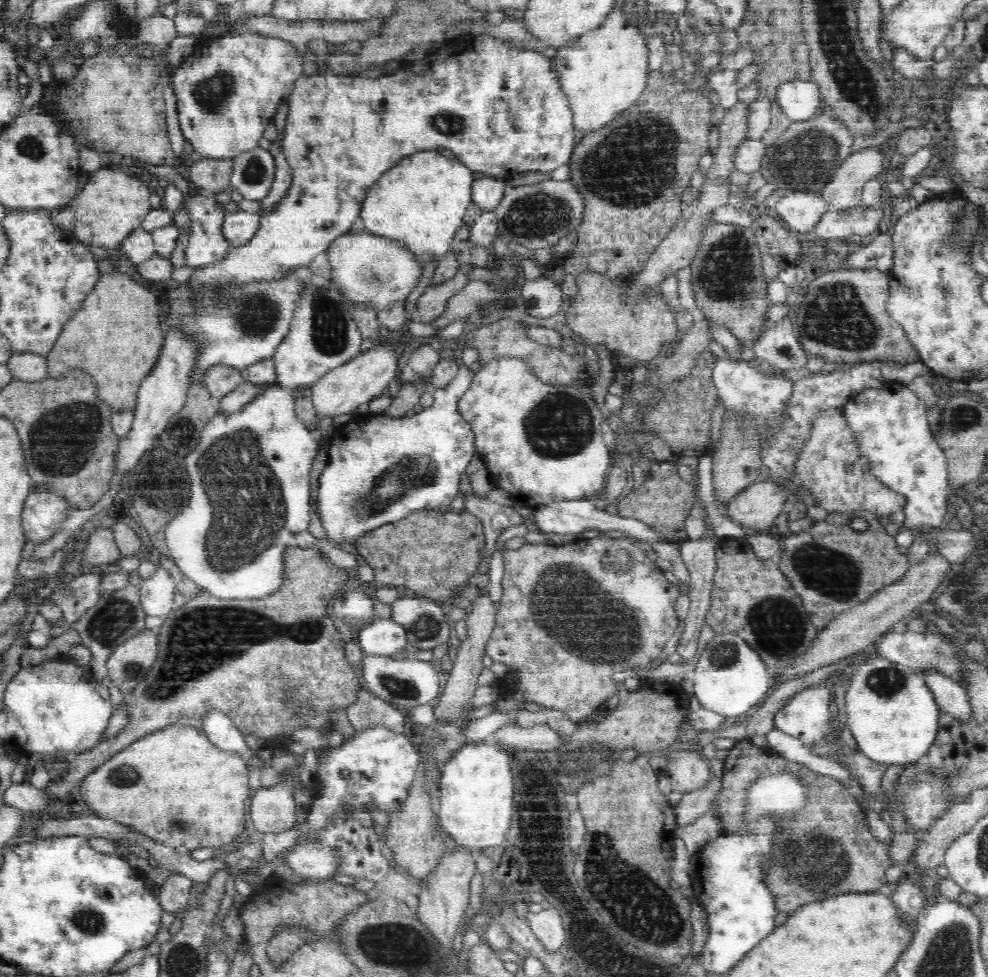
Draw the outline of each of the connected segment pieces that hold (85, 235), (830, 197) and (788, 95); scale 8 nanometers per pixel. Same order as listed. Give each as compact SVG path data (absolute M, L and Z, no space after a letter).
M120 169L98 170L88 182L80 186L74 204L70 204L75 214L74 234L81 244L93 244L107 249L121 248L124 239L141 226L142 220L152 206L148 200L150 189L139 177L126 174Z
M884 145L849 154L820 190L829 210L848 212L863 205L861 194L868 180L883 171Z
M799 78L780 84L776 101L792 123L811 120L823 108L818 85Z

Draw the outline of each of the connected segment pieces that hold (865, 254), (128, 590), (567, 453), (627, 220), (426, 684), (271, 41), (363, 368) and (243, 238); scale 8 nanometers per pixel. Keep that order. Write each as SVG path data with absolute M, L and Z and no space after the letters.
M882 233L865 247L854 247L854 253L840 262L842 270L862 270L875 268L880 272L888 273L893 264L895 246L890 234Z
M128 583L120 590L114 590L106 596L101 596L96 604L80 617L80 620L71 624L72 630L76 630L80 635L81 644L91 650L92 657L87 668L92 670L97 683L102 683L108 676L107 660L110 653L116 650L120 644L145 629L144 618L146 616L141 605L139 588Z
M498 358L493 359L472 378L472 384L468 386L468 390L464 392L462 398L458 402L458 411L460 416L464 417L466 424L472 427L474 436L474 444L476 452L484 459L490 477L492 487L504 489L510 495L511 499L517 505L525 505L532 509L540 506L548 506L550 504L568 501L579 500L595 497L597 494L605 489L607 482L607 473L612 468L611 453L604 443L604 436L602 436L602 413L600 409L594 404L594 399L590 395L582 393L582 390L577 389L574 385L556 385L552 383L545 383L542 379L538 378L531 367L526 362L519 358Z
M652 70L648 74L648 80L642 96L638 98L631 108L624 110L615 120L612 120L606 126L601 129L585 133L583 139L573 148L571 159L569 160L570 167L570 179L578 187L579 193L583 195L584 212L583 221L580 223L577 230L577 238L574 239L574 250L572 250L571 256L564 257L564 264L562 264L562 270L564 270L564 280L561 283L561 290L566 296L570 298L575 295L577 290L577 278L580 273L594 272L603 274L610 280L631 280L637 276L637 274L644 268L648 258L651 258L652 254L656 251L657 246L670 234L671 230L676 226L676 222L680 220L681 212L684 207L682 205L682 192L690 185L690 176L694 176L696 172L700 170L698 161L700 157L706 154L709 149L707 138L710 134L710 130L713 127L710 123L712 116L713 99L709 99L700 95L696 89L696 92L692 90L686 90L684 84L680 82L674 82L674 78L670 80L664 80L659 70Z
M364 652L362 671L359 675L364 688L403 712L416 708L416 706L436 702L436 696L440 692L439 674L432 663L414 658L400 659L394 656L372 656Z
M236 33L227 35L224 34L219 39L202 38L200 42L194 46L194 50L190 56L183 58L182 64L177 68L178 76L171 76L171 84L173 93L176 95L176 111L178 111L178 123L184 138L192 144L193 149L203 157L210 157L213 159L232 159L238 154L248 152L254 147L258 147L258 141L263 137L263 132L266 126L272 123L275 113L279 106L283 104L290 92L294 88L294 83L303 76L303 56L300 51L296 51L296 47L292 43L286 42L282 39L270 38L268 36L258 35L256 33Z
M390 344L376 346L370 352L356 354L346 364L338 366L325 374L314 386L311 386L312 399L317 420L322 418L336 418L342 414L352 414L354 408L360 404L369 402L375 397L386 393L387 385L400 374L396 364L396 352L390 348Z
M246 211L226 215L222 222L222 233L228 240L228 244L232 248L240 248L239 246L248 243L257 233L260 219L260 213L253 214Z

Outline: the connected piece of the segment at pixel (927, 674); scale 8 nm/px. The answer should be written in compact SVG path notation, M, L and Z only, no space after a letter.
M932 668L920 672L927 682L940 710L967 723L971 717L968 691L963 684Z

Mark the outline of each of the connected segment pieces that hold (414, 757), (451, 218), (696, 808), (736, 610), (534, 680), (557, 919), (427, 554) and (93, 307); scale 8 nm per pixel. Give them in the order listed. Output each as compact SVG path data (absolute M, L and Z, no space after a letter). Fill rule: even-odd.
M383 726L374 727L362 733L355 732L356 736L352 740L340 748L334 748L324 762L318 760L322 794L318 800L314 799L314 804L308 806L310 816L306 819L312 831L323 832L339 817L336 814L344 814L340 802L350 804L354 808L354 816L362 818L367 816L366 810L358 808L366 808L368 804L386 813L396 813L403 808L419 768L419 752L406 736L396 736Z
M436 150L420 151L404 157L396 166L384 172L368 190L360 212L364 230L378 237L386 237L396 241L413 254L416 261L437 262L451 251L456 230L463 224L468 206L471 204L471 190L475 180L473 170L464 163L446 154L438 154Z
M713 773L706 786L692 790L692 792L683 793L680 802L673 807L676 813L675 826L683 827L688 824L694 824L707 810L713 807L714 800L721 790L721 778Z
M745 538L720 539L717 542L715 557L717 567L713 578L714 584L712 584L714 590L710 594L711 606L706 613L705 622L716 633L734 633L743 638L760 655L767 666L770 678L776 680L795 658L811 648L812 641L815 640L819 630L809 618L802 599L792 587L792 583L779 570L777 558L759 558Z
M592 538L578 539L568 542L566 545L531 544L526 542L519 549L504 549L503 551L504 572L502 577L502 600L497 608L495 616L495 627L492 629L489 641L487 642L485 654L492 658L493 662L500 662L507 668L507 672L512 672L519 677L520 682L515 688L516 695L521 702L536 702L544 709L559 710L571 720L572 729L583 724L588 716L599 714L604 709L604 704L608 698L617 691L619 685L612 680L616 672L624 672L628 668L646 667L652 661L658 659L665 644L676 634L676 627L679 621L673 603L678 598L678 586L673 586L668 578L664 577L664 572L648 554L640 549L639 544L627 538Z
M551 905L549 909L533 908L526 915L526 921L548 953L558 953L565 946L564 926L557 908Z
M426 508L415 511L399 522L380 526L356 538L353 550L362 556L373 570L374 585L403 588L412 595L428 598L444 604L457 596L457 592L476 577L477 565L481 562L480 553L484 548L483 526L476 516L467 512L462 514L440 514Z
M120 271L101 274L94 290L84 298L80 310L76 312L76 318L67 320L63 332L46 355L48 377L58 378L72 368L80 368L96 380L98 398L102 398L112 408L112 412L133 410L136 406L138 386L159 361L159 357L154 356L159 356L162 352L165 337L161 324L146 326L146 322L159 324L161 318L154 294L146 293L142 284L134 278ZM140 294L144 300L138 298ZM134 324L136 328L132 328Z

